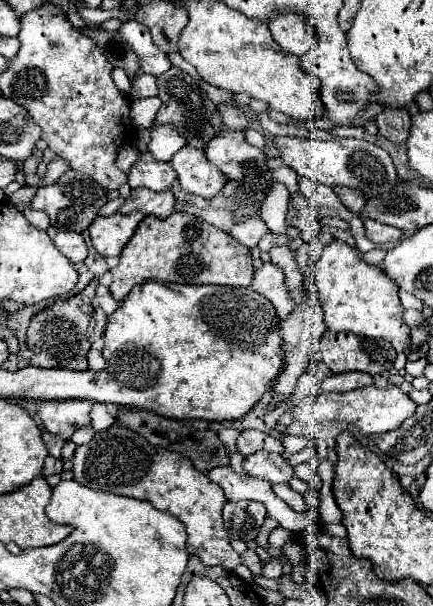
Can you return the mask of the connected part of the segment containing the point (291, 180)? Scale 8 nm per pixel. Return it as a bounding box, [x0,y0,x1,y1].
[273,165,299,196]

